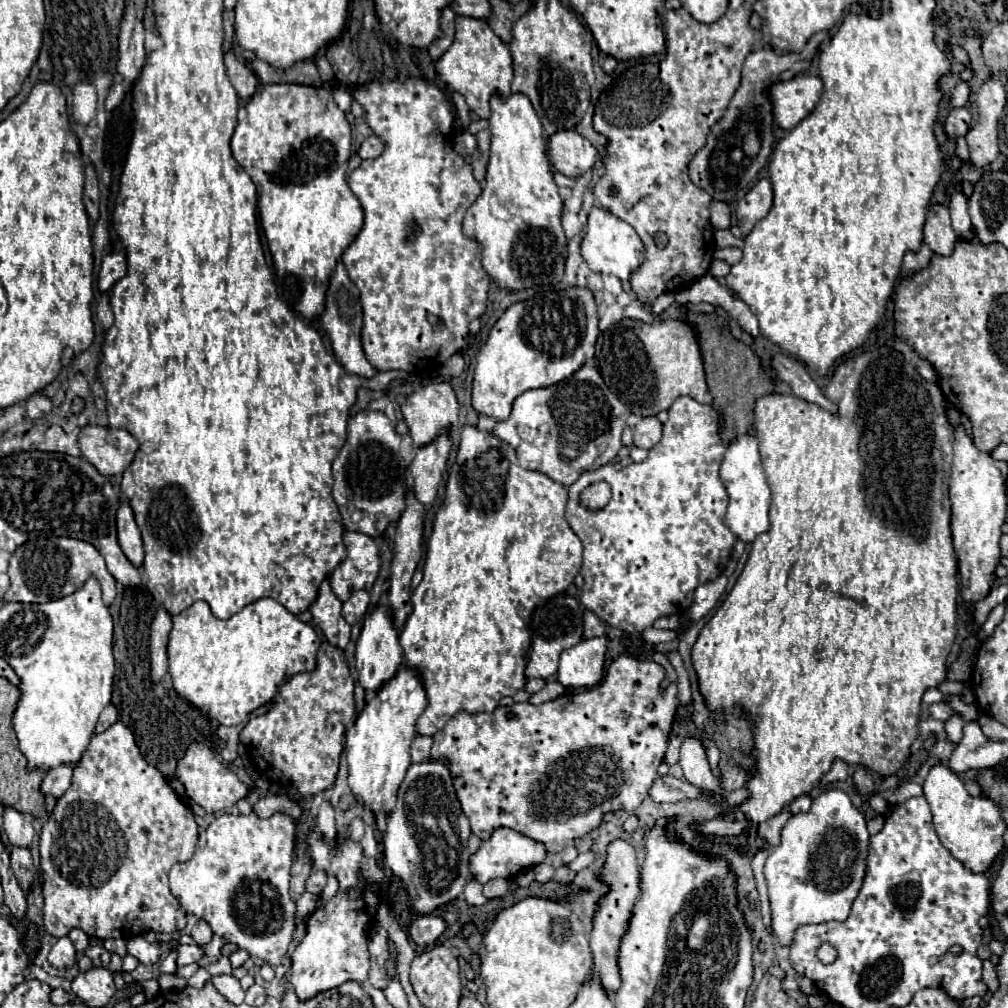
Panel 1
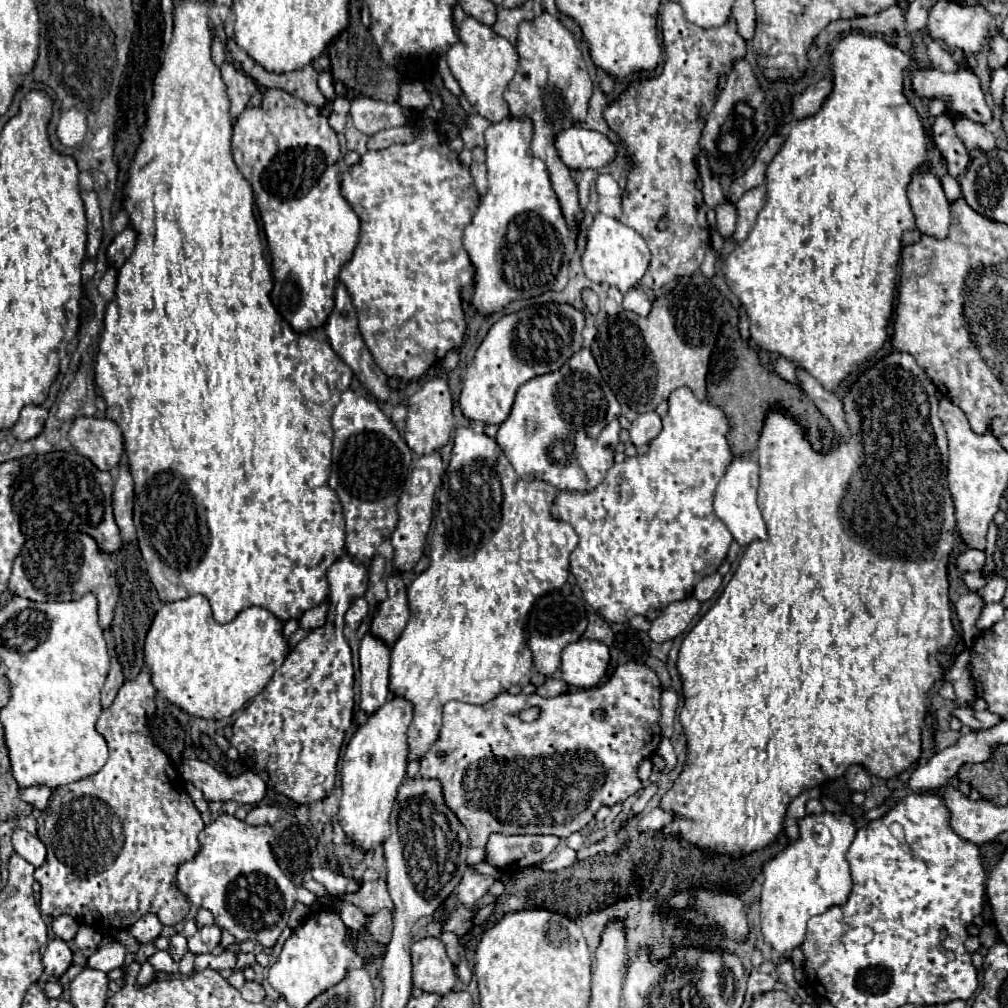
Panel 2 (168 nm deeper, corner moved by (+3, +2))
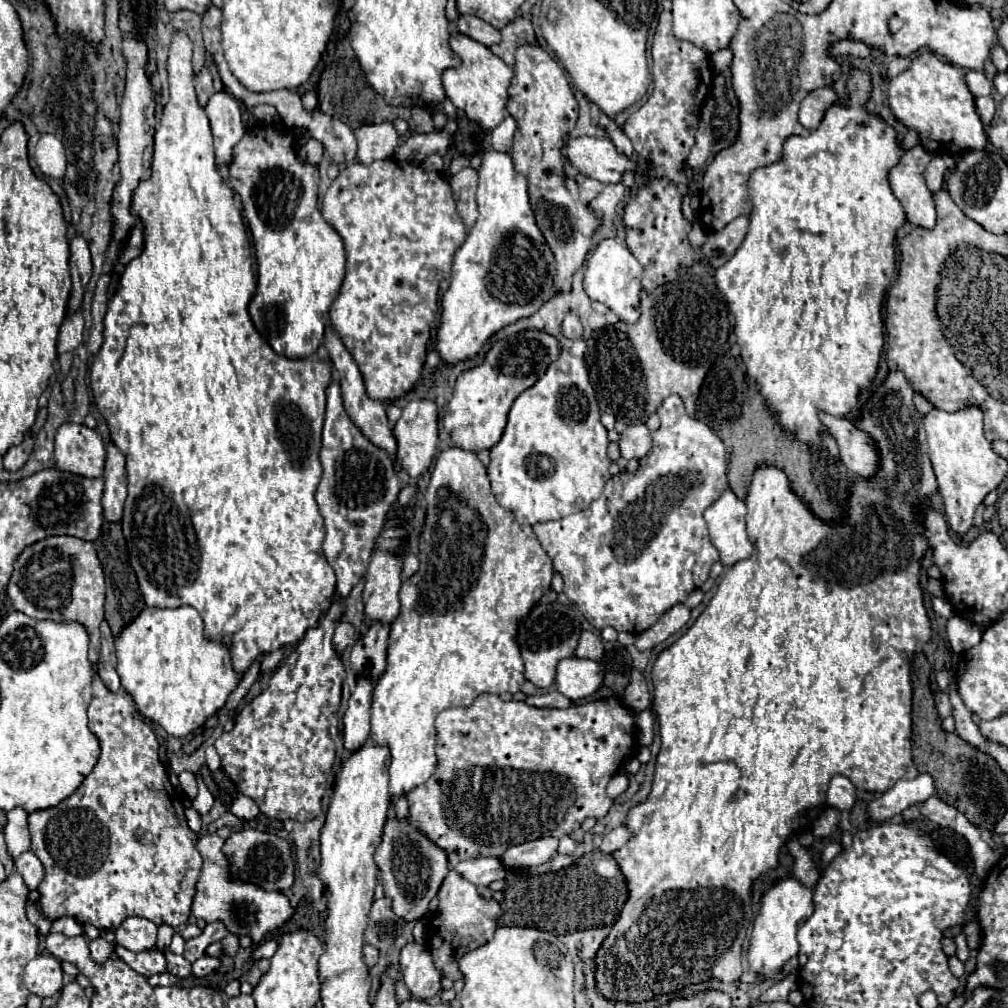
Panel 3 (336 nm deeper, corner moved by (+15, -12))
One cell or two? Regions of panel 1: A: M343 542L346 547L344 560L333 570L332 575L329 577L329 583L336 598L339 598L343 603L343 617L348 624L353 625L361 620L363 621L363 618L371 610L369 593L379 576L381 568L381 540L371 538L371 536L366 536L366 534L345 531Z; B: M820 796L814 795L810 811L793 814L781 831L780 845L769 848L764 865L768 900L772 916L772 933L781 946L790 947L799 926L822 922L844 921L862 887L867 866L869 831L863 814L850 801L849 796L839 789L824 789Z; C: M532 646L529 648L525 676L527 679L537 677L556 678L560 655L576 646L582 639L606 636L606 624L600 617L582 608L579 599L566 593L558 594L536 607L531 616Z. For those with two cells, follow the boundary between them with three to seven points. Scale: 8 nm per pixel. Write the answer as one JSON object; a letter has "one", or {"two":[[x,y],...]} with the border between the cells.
{"A":{"two":[[369,592],[365,589],[358,589],[343,603]]},"B":"one","C":{"two":[[584,610],[582,612],[583,638]]}}

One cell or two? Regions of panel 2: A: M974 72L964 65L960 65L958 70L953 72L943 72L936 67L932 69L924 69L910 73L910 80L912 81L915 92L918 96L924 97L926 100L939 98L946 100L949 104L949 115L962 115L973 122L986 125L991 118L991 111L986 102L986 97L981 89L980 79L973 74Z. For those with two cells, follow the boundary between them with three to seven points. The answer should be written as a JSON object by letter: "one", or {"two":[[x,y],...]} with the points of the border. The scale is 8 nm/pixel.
{"A":"one"}

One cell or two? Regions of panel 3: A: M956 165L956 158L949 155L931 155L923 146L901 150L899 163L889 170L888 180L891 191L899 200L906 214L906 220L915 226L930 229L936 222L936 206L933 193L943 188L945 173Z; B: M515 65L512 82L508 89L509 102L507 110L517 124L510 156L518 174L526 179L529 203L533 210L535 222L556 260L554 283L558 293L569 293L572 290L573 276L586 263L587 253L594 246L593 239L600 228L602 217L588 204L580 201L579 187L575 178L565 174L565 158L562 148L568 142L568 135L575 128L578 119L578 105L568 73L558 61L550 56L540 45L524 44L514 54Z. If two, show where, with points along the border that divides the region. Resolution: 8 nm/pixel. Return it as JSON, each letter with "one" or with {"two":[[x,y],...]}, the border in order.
{"A":{"two":[[932,155],[924,167],[923,173],[925,185],[932,193]]},"B":"one"}

